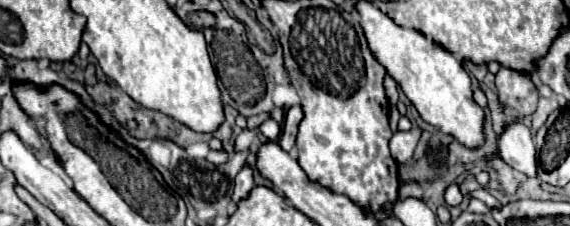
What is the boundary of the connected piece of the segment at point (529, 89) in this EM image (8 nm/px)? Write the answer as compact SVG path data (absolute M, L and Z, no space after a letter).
M501 67L499 73L495 75L495 85L505 115L521 119L535 111L539 93L529 73Z

